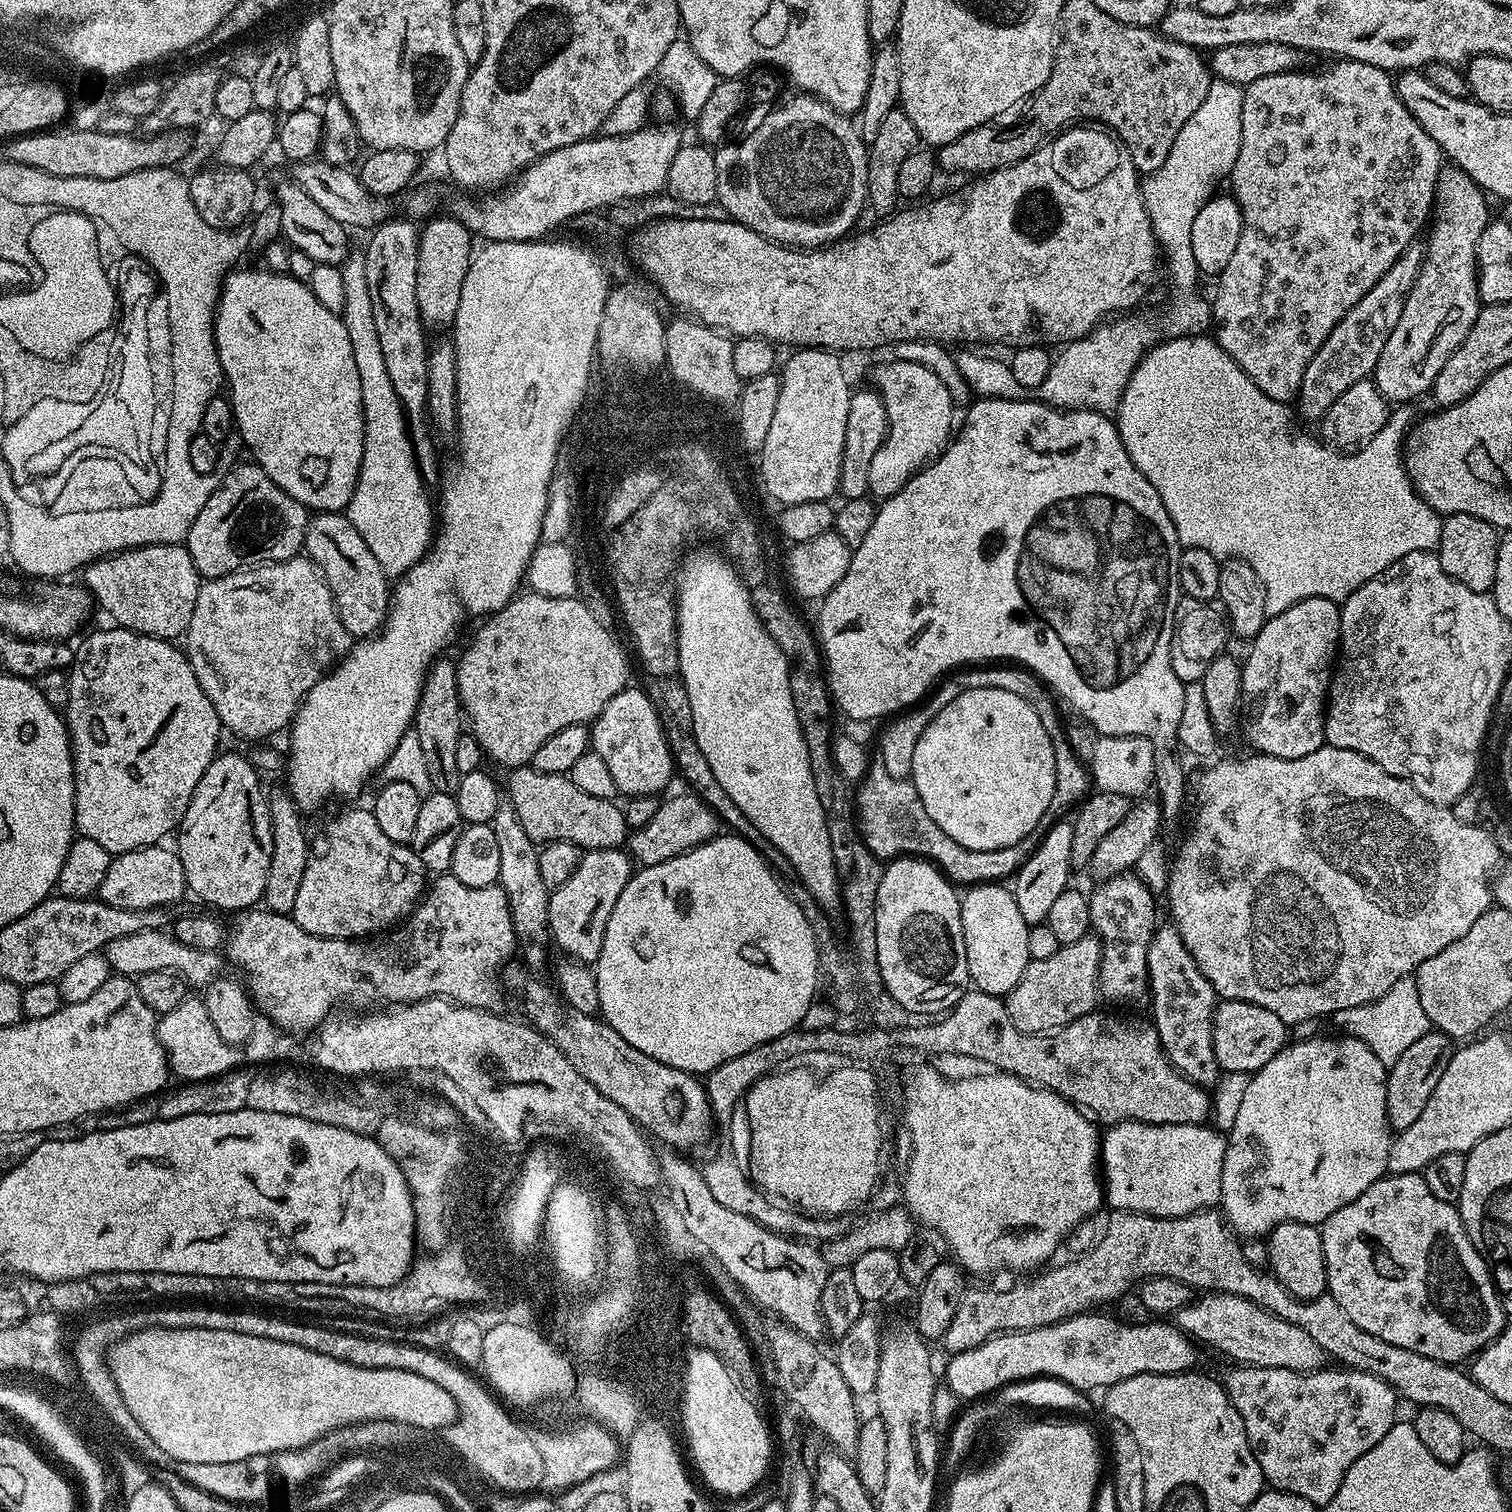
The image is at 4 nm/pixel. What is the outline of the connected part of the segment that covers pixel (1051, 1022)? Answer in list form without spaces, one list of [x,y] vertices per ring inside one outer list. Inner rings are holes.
[[[1094,934],[1078,938],[1078,942],[1060,945],[1058,954],[1045,960],[1029,960],[1018,986],[1006,997],[1008,1013],[1019,1032],[1047,1034],[1065,1028],[1097,1007],[1100,991],[1100,939]]]

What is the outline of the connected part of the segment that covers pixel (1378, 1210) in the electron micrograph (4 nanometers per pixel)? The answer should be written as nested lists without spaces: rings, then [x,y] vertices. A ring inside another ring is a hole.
[[[1420,1172],[1381,1176],[1369,1188],[1362,1190],[1362,1194],[1354,1198],[1354,1202],[1342,1206],[1342,1210],[1334,1210],[1334,1214],[1330,1214],[1330,1218],[1326,1218],[1323,1224],[1319,1225],[1319,1229],[1322,1250],[1326,1258],[1327,1295],[1332,1296],[1334,1302],[1338,1302],[1338,1306],[1342,1306],[1346,1314],[1350,1314],[1352,1321],[1357,1326],[1362,1326],[1362,1330],[1366,1330],[1366,1334],[1374,1334],[1374,1338],[1382,1338],[1382,1342],[1402,1346],[1402,1350],[1414,1350],[1414,1354],[1422,1354],[1431,1360],[1460,1366],[1463,1365],[1463,1360],[1471,1361],[1480,1349],[1492,1343],[1497,1334],[1504,1331],[1506,1327],[1504,1307],[1500,1305],[1500,1293],[1492,1283],[1488,1261],[1481,1256],[1474,1241],[1466,1234],[1464,1223],[1460,1221],[1457,1205],[1442,1202],[1442,1198],[1434,1198],[1434,1194],[1430,1194],[1430,1186],[1426,1186]]]

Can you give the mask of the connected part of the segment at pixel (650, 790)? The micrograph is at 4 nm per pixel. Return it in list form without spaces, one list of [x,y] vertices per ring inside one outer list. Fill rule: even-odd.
[[[629,686],[623,692],[619,692],[614,698],[610,698],[608,705],[602,710],[602,714],[597,716],[590,725],[590,748],[591,751],[602,754],[602,758],[606,761],[606,767],[610,770],[610,775],[614,777],[614,786],[617,793],[621,797],[631,798],[633,796],[656,796],[660,791],[671,782],[672,776],[674,780],[674,752],[668,745],[668,739],[665,736],[663,725],[660,724],[660,716],[657,712],[657,705],[654,703],[653,697],[648,697],[646,693],[639,692],[635,686]]]

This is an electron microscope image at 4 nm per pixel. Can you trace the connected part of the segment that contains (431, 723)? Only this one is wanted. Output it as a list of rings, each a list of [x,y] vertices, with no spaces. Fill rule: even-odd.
[[[437,659],[424,673],[424,685],[418,698],[414,730],[418,734],[422,754],[426,757],[426,771],[430,774],[433,789],[437,792],[454,794],[458,790],[461,778],[454,759],[454,750],[458,738],[462,735],[462,709],[458,694],[456,664],[444,659]]]

